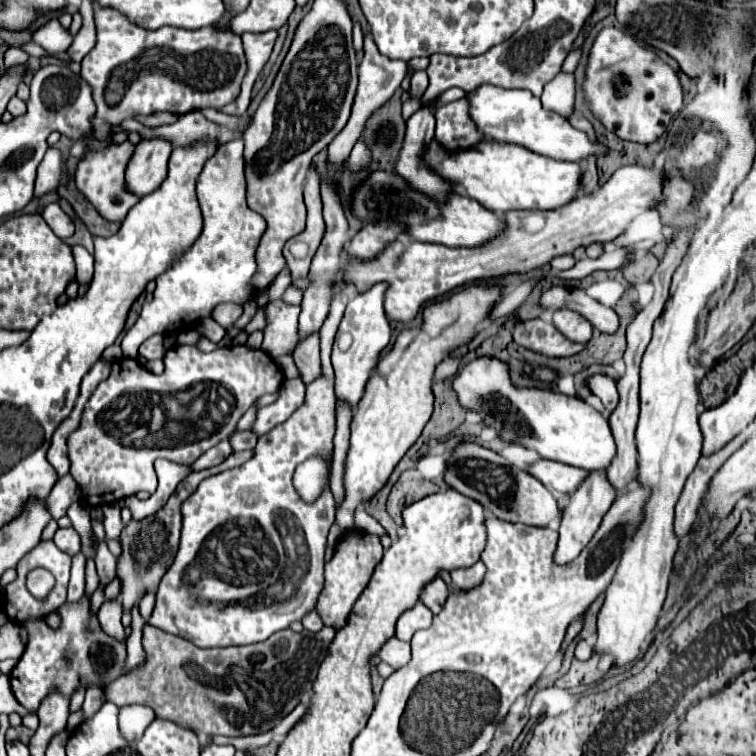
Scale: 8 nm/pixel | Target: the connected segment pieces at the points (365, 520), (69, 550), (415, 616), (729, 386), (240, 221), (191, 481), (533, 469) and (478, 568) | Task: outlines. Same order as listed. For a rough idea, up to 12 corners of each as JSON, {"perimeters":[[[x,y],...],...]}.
{"perimeters":[[[354,510],[356,528],[384,536],[386,530],[364,510]],[[58,528],[54,542],[62,552],[74,556],[82,550],[74,528]],[[422,602],[400,614],[396,636],[410,642],[416,630],[432,624],[432,612]],[[736,358],[720,360],[700,382],[704,406],[730,398],[742,376]],[[242,140],[198,180],[204,230],[156,278],[122,338],[136,358],[156,332],[248,302],[266,230],[246,208]],[[254,450],[188,474],[166,506],[120,536],[120,602],[130,610],[156,590],[180,544],[182,502]],[[536,460],[526,472],[548,490],[572,494],[586,470]],[[484,564],[450,572],[458,588],[474,588],[484,576]]]}

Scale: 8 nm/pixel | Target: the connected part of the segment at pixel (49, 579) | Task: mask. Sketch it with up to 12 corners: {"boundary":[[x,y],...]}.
{"boundary":[[36,568],[26,578],[26,588],[44,600],[55,584],[53,575]]}

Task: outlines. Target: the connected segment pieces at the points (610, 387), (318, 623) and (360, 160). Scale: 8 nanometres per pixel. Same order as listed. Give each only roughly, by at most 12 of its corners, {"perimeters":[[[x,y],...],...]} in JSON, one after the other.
{"perimeters":[[[596,374],[588,386],[612,412],[618,404],[616,382]],[[316,612],[304,616],[302,626],[320,632],[324,624]],[[358,142],[350,154],[352,170],[370,164],[368,146]]]}

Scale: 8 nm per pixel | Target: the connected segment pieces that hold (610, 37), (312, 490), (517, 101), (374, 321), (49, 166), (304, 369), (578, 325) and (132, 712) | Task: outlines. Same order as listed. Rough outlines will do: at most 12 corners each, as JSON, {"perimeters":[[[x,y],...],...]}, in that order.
{"perimeters":[[[618,28],[590,50],[584,94],[624,140],[682,110],[676,72]],[[312,456],[294,472],[294,488],[304,502],[326,490],[330,462]],[[482,84],[470,120],[490,140],[582,162],[606,146],[526,90]],[[384,284],[354,296],[332,348],[352,408],[390,342]],[[48,150],[38,166],[36,196],[68,180],[58,150]],[[318,332],[292,352],[304,384],[320,372]],[[556,310],[552,324],[572,342],[584,344],[592,326],[576,312]],[[120,706],[118,726],[126,742],[138,740],[154,712]]]}

